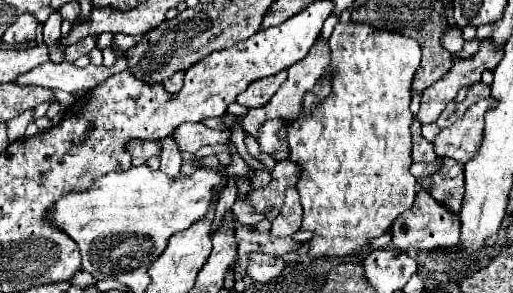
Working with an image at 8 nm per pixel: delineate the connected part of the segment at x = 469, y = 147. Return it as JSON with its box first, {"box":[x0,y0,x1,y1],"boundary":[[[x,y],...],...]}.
{"box":[435,100,493,162],"boundary":[[[481,100],[477,104],[473,104],[457,122],[453,122],[453,126],[443,128],[437,136],[435,136],[435,154],[439,158],[453,158],[459,162],[467,162],[477,154],[477,148],[481,144],[481,136],[483,136],[483,114],[485,108],[489,108],[489,104],[493,104],[493,100]]]}

